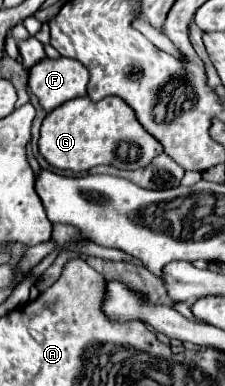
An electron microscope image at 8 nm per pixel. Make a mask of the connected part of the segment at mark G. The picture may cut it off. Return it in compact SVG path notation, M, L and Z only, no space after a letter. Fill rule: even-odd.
M110 95L98 103L88 97L76 97L50 111L42 121L38 151L56 169L86 173L96 165L112 165L118 169L146 167L162 153L162 145L142 129L134 111L120 97Z

